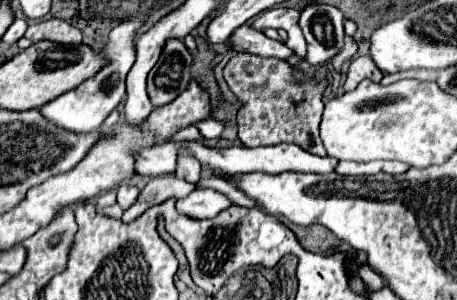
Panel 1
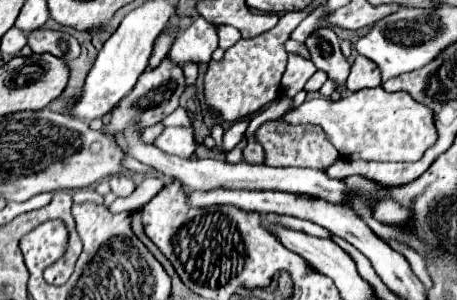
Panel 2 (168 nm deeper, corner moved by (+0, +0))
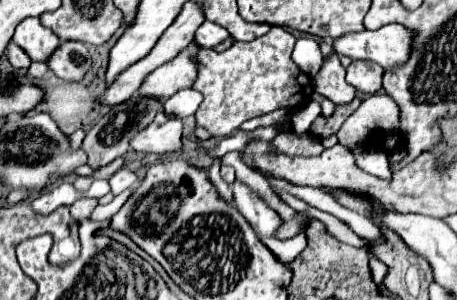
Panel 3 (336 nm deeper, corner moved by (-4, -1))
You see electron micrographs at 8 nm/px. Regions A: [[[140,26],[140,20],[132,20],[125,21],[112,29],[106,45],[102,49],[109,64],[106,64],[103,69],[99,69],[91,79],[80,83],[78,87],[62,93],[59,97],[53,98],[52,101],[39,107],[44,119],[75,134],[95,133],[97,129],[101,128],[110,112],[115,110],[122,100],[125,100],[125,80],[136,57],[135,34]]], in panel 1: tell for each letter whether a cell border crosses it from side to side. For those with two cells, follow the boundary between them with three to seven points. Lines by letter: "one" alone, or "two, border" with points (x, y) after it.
A: one

